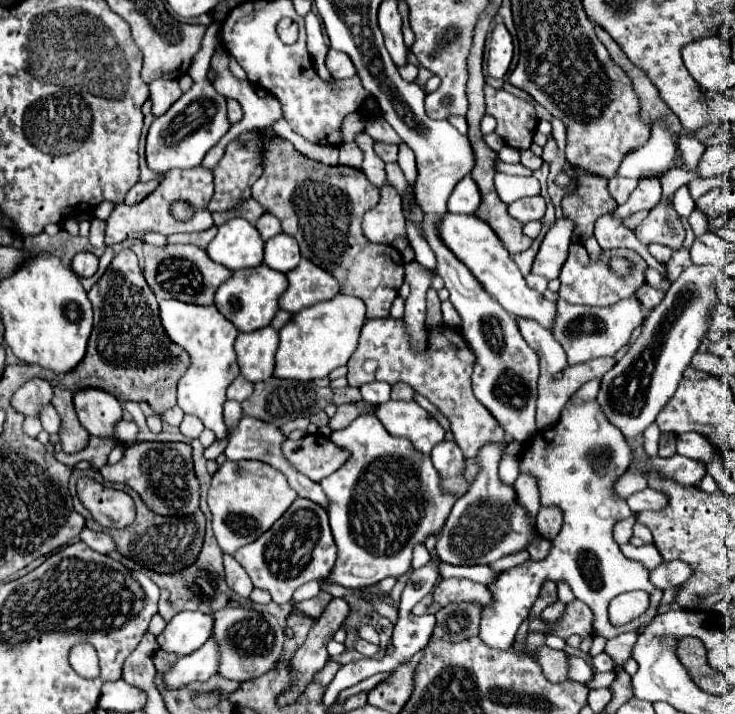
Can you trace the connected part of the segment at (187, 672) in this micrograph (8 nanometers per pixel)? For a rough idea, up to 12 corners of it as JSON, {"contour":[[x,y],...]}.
{"contour":[[210,637],[166,673],[176,689],[218,671],[220,649]]}

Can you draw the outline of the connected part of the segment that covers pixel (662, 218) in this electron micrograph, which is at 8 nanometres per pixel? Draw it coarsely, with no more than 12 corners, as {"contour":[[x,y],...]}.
{"contour":[[672,201],[650,210],[634,233],[644,245],[680,249],[684,229]]}

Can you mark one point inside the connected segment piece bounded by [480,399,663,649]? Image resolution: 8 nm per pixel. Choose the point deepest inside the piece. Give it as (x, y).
(576, 464)

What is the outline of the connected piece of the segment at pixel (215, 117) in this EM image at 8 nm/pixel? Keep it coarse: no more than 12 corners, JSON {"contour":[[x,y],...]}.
{"contour":[[212,23],[188,75],[194,87],[146,139],[158,175],[190,169],[230,131],[208,81],[220,25]]}

